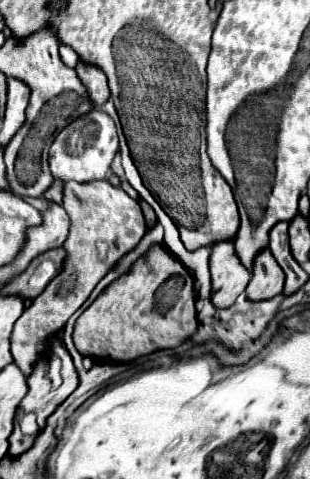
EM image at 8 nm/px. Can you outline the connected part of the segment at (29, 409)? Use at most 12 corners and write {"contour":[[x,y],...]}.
{"contour":[[50,341],[60,359],[62,383],[52,385],[44,363],[26,377],[28,393],[18,413],[48,415],[78,387],[76,367],[62,341]]}

